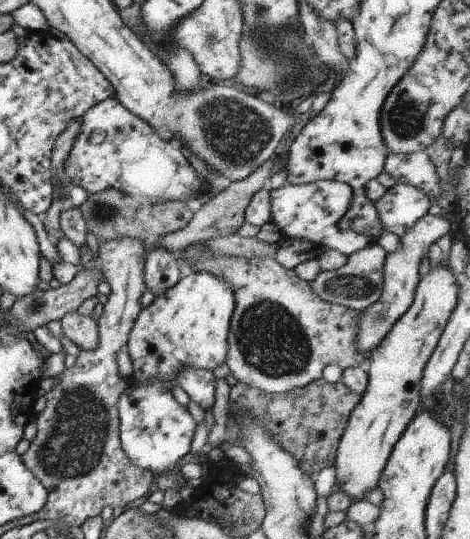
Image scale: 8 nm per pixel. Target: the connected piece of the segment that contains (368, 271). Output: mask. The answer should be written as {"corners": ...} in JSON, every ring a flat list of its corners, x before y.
{"corners":[[377,243,366,246,360,252,348,256,348,262,338,270,324,271,310,281,310,288,325,302,346,306,347,308,362,311,375,304,382,296,384,280,384,262,386,262,386,250]]}

